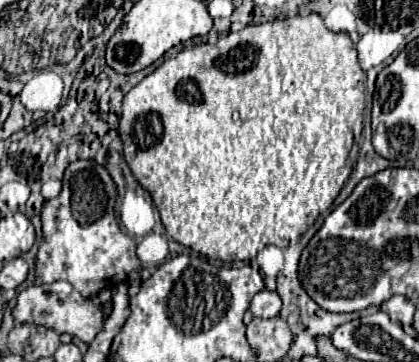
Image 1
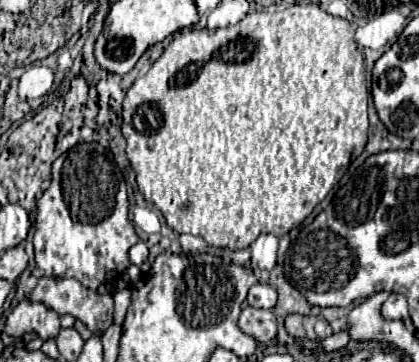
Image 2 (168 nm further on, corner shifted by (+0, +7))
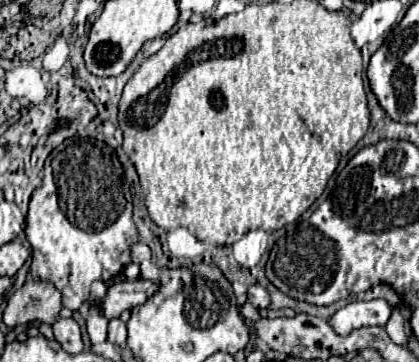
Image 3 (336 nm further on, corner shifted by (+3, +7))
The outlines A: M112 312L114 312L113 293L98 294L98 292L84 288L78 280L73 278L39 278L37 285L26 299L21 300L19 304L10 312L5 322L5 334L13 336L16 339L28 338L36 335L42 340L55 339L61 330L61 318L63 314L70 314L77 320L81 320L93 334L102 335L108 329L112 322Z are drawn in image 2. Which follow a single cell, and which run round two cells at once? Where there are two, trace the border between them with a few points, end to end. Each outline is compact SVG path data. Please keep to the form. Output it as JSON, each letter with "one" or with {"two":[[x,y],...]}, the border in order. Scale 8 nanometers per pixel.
{"A":{"two":[[26,298],[45,303],[61,314]]}}

